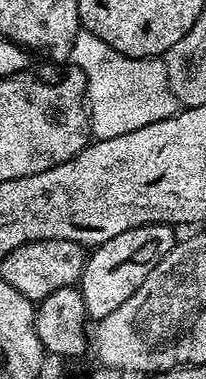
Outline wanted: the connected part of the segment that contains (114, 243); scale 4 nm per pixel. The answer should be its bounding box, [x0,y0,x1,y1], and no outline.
[80,223,176,319]

